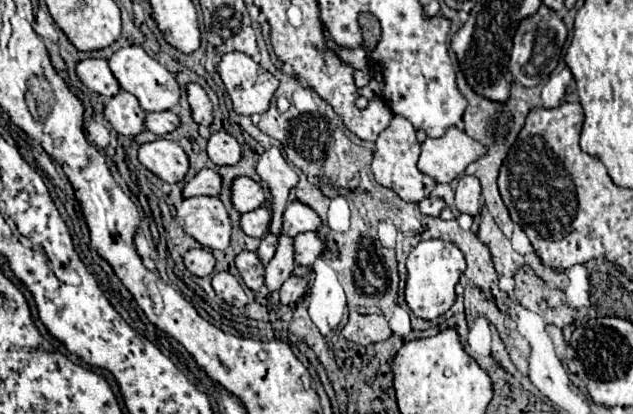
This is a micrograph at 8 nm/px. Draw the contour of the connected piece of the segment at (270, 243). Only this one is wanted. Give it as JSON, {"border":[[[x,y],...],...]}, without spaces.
{"border":[[[267,233],[267,235],[261,239],[261,245],[259,245],[259,249],[257,249],[257,255],[259,255],[259,259],[261,259],[263,265],[267,265],[267,263],[273,259],[275,249],[277,249],[277,243],[279,243],[279,237],[273,235],[273,233]]]}

